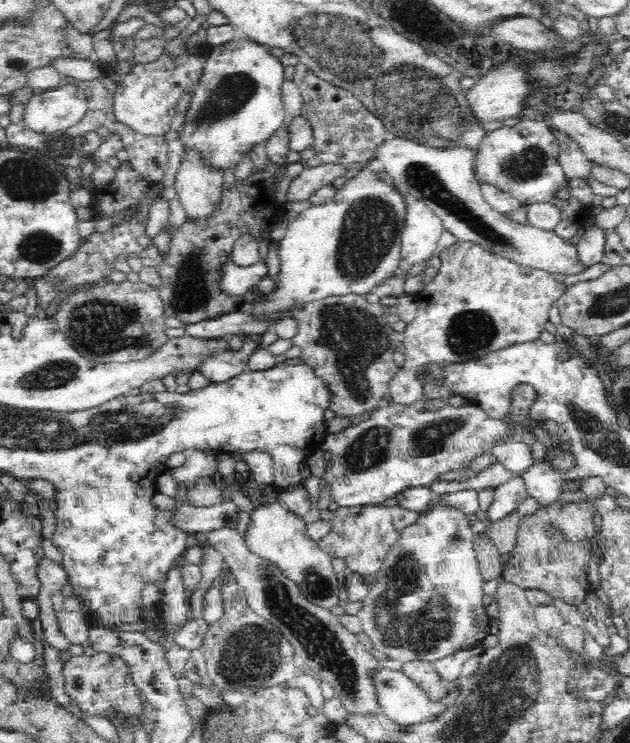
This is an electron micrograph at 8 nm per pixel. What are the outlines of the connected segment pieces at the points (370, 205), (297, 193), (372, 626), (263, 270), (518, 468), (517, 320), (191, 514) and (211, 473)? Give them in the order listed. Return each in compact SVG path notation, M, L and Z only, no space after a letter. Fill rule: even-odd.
M362 166L354 178L349 178L343 186L335 188L334 196L328 202L310 205L310 208L303 212L298 212L296 218L288 223L285 236L279 241L278 256L281 260L281 264L280 272L276 276L276 285L278 285L278 288L276 288L276 292L270 292L270 294L267 294L267 296L269 296L268 301L265 301L263 304L246 307L245 311L253 316L265 316L265 318L269 318L269 320L273 322L273 325L275 325L284 314L288 315L289 311L297 304L306 304L310 302L310 300L322 300L328 296L368 294L374 286L378 287L379 284L383 284L386 278L390 278L390 276L399 272L398 261L400 260L401 251L401 230L405 226L406 208L408 208L408 205L406 205L406 197L402 195L402 192L400 192L395 186L392 186L392 184L388 184L378 172Z
M330 163L314 167L306 166L289 182L286 198L290 202L308 200L316 190L332 185L336 178L344 176L347 170L346 165Z
M438 500L424 509L412 524L402 528L394 546L386 554L382 568L375 575L377 581L369 586L369 594L358 614L374 652L380 651L385 657L400 662L420 659L433 663L456 652L480 649L481 641L490 634L492 618L486 613L484 580L477 567L473 542L474 537L484 532L490 523L488 517L472 523L461 508Z
M228 259L220 267L217 287L226 297L239 299L251 284L257 284L267 275L267 272L268 267L263 260L252 266L238 266Z
M510 439L499 443L490 450L491 462L500 461L513 473L521 475L532 470L534 456L532 448L524 442L511 442Z
M458 239L452 246L446 248L441 251L439 254L439 259L441 260L440 268L438 268L438 274L428 284L425 284L424 290L422 290L419 296L415 296L415 299L418 304L418 312L416 312L416 318L412 320L411 323L406 324L406 328L403 331L403 345L402 349L404 350L404 356L406 357L406 361L402 368L400 367L398 372L394 374L392 380L390 380L390 384L388 384L388 396L390 396L390 400L394 404L400 405L412 405L418 403L420 397L423 396L423 386L418 378L418 370L420 368L424 368L428 365L438 365L440 369L446 369L451 365L460 365L467 364L474 360L486 359L490 355L494 355L496 352L501 352L507 350L508 348L513 348L514 346L519 346L522 344L529 344L532 342L537 342L540 337L540 333L544 331L544 326L548 324L549 312L552 306L554 306L554 302L557 302L564 295L564 292L570 288L570 286L574 286L578 281L586 281L589 279L598 278L602 275L608 268L613 266L606 266L606 264L602 264L602 262L597 262L594 266L590 266L590 268L583 270L580 273L567 275L564 278L564 282L557 282L554 278L555 275L551 272L545 270L536 270L534 268L530 268L528 266L520 266L507 258L498 258L493 254L490 254L486 249L482 248L479 244L474 244L473 242L464 242L463 240Z
M232 499L200 508L186 501L178 502L174 509L174 523L191 535L197 532L209 533L226 527L236 530L240 524L240 507Z
M200 450L187 453L182 466L172 469L172 476L178 486L188 490L193 484L204 477L216 477L218 474L219 458L215 454L207 454Z

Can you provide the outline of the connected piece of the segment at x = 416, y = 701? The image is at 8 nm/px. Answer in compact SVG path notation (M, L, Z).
M381 667L374 674L374 683L382 712L392 722L410 726L430 720L430 697L402 671Z

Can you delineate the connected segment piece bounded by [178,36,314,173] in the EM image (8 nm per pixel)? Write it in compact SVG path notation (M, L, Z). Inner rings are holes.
M239 36L213 47L184 114L184 128L178 132L184 150L197 152L205 168L211 171L234 170L244 158L250 158L254 146L264 146L287 121L290 150L304 152L312 148L312 123L302 116L289 117L285 112L282 102L284 67L268 52L268 47Z

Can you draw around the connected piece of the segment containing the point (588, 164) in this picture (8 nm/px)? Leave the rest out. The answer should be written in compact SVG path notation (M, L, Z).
M552 130L559 142L559 163L569 179L590 180L594 163L582 152L577 142L574 142L563 132Z

